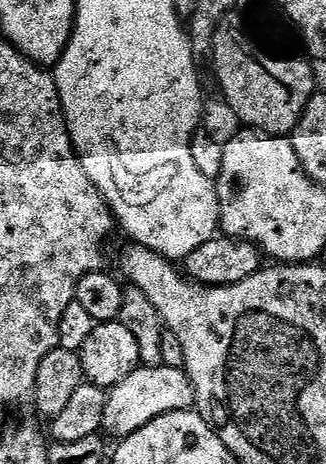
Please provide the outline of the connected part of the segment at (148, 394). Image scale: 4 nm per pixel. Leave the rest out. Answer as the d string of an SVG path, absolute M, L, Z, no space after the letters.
M139 365L132 373L128 373L128 377L124 377L124 381L109 388L104 405L102 431L107 436L115 435L115 440L121 441L132 433L136 433L136 429L148 425L148 421L164 413L188 411L194 406L194 386L181 366L145 367Z

